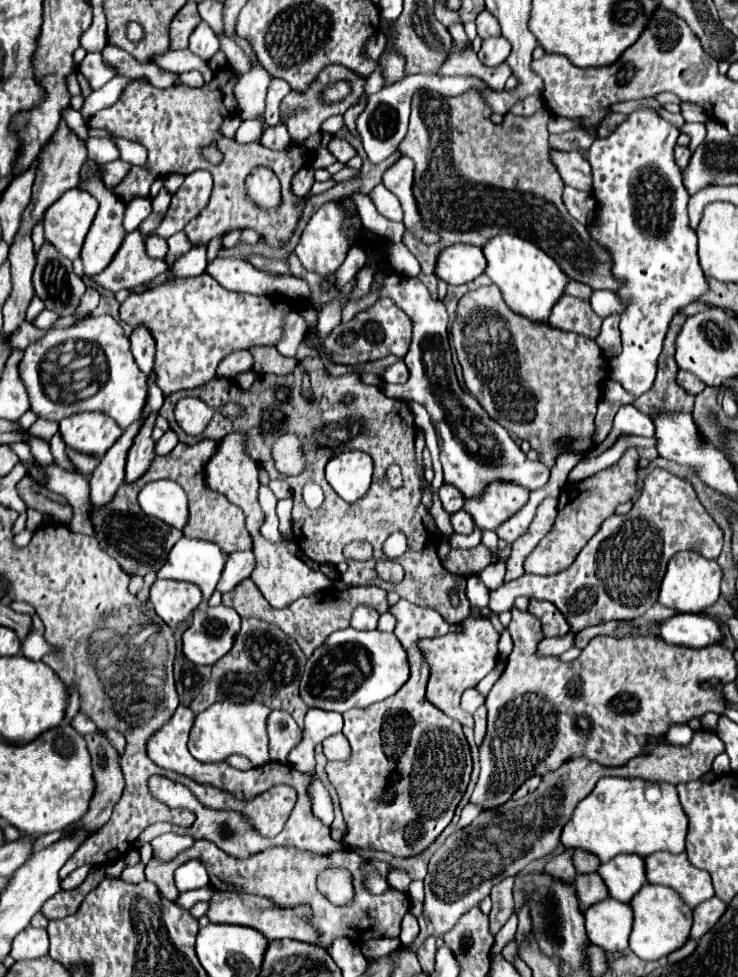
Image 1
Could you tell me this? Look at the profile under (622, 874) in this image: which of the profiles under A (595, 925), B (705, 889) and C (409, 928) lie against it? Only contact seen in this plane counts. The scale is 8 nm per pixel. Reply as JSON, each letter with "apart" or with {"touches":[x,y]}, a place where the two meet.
{"A":{"touches":[618,900]},"B":{"touches":[645,869]},"C":"apart"}

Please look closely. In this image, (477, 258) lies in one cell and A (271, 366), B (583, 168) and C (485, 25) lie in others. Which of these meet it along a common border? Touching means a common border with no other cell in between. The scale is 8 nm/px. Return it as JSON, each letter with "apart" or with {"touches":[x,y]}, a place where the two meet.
{"A":"apart","B":"apart","C":"apart"}

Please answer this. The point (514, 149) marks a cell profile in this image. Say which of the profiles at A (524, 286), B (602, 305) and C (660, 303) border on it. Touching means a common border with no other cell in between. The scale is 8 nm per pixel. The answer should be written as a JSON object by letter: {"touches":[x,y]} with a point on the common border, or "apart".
{"A":{"touches":[535,245]},"B":{"touches":[603,289]},"C":{"touches":[607,253]}}

